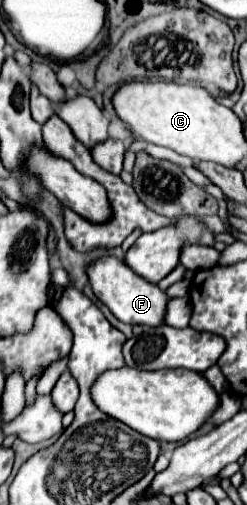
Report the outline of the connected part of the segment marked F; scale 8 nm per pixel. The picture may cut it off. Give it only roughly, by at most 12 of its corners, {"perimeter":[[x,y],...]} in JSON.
{"perimeter":[[121,259],[87,269],[95,297],[119,321],[159,327],[165,291]]}

